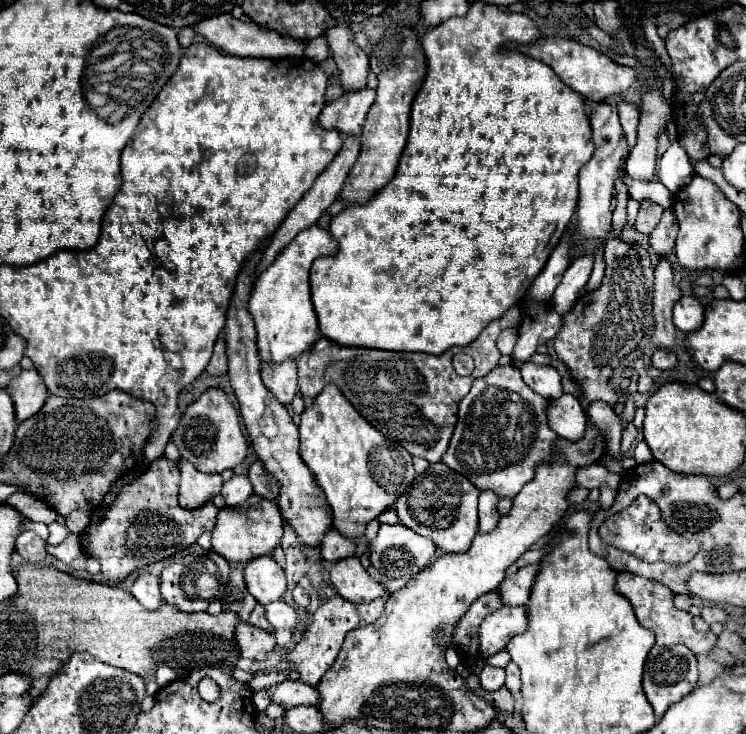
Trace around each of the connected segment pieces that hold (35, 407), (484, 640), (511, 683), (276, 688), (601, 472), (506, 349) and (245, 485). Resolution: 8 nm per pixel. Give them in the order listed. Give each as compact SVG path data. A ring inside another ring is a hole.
M35 369L21 371L21 375L11 379L11 383L7 385L7 391L13 399L15 417L19 423L29 419L31 415L35 415L43 407L47 395L49 395L43 379L39 377L39 373Z
M499 607L495 613L487 615L479 625L479 653L491 657L503 651L511 637L527 629L525 607Z
M511 661L507 667L505 667L505 671L507 671L507 681L505 681L505 687L513 693L513 695L517 695L519 691L521 691L521 679L519 679L519 667Z
M283 681L279 685L271 685L267 689L273 697L273 703L279 703L283 707L297 707L297 705L317 705L319 691L307 683L301 681Z
M593 463L589 467L583 467L577 471L577 485L587 489L597 489L601 483L607 483L609 487L617 489L621 477L615 473L609 473L601 463Z
M507 329L499 335L497 339L497 349L501 351L501 355L511 355L513 353L513 345L517 339L517 329Z
M233 475L229 481L225 481L223 491L221 491L221 495L225 497L225 503L229 507L243 505L251 493L253 493L253 487L251 487L251 481L247 475Z

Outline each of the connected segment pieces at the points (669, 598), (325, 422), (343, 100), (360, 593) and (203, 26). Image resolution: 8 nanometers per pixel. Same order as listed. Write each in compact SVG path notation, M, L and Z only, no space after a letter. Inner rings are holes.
M619 573L619 577L617 577L617 591L631 601L631 605L635 609L635 615L637 615L637 621L645 629L651 629L657 635L657 645L673 647L673 645L681 643L681 645L689 647L695 655L709 653L715 647L717 637L711 631L705 631L705 633L695 631L693 623L691 623L693 617L687 611L675 609L675 605L673 605L673 592L669 591L665 585L655 583L651 579L645 579L641 575L637 577L633 573Z
M325 387L309 407L301 413L301 425L299 425L299 455L303 463L313 473L317 485L323 489L329 507L333 509L333 529L341 533L347 539L361 537L365 533L365 527L371 519L377 519L383 511L395 507L397 499L407 491L407 487L415 479L413 469L413 457L399 447L399 443L391 443L385 439L375 427L371 427L351 405L343 395L339 395L337 387Z
M363 89L351 95L341 95L337 101L325 105L319 115L319 127L335 129L343 135L359 137L365 115L375 101L373 89Z
M347 557L347 559L341 559L333 565L331 569L331 583L335 587L335 591L359 605L359 603L369 603L377 597L387 597L389 593L383 589L383 585L379 585L365 569L363 565L359 563L357 557Z
M221 13L209 19L203 19L199 23L193 25L193 29L203 35L209 43L213 43L215 47L237 55L237 57L269 57L269 59L277 59L277 57L301 57L305 51L305 43L295 43L295 39L283 39L281 35L275 35L275 31L259 31L259 27L255 27L255 23L251 21L241 21L235 19L229 13Z

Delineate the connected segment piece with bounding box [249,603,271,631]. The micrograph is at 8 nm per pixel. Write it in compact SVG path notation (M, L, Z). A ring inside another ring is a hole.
M261 603L255 605L255 609L253 609L251 617L249 617L249 623L251 623L253 627L263 629L263 631L271 631L271 623L267 623L267 619L265 619L265 615L263 615L263 605L261 605Z

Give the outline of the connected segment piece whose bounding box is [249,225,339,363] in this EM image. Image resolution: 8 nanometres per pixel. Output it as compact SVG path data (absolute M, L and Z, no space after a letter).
M311 225L309 229L301 231L257 277L249 301L249 311L257 327L257 347L261 361L281 363L283 359L297 359L319 339L317 315L313 311L309 291L309 269L317 257L335 255L337 251L339 245L331 237L329 229Z

